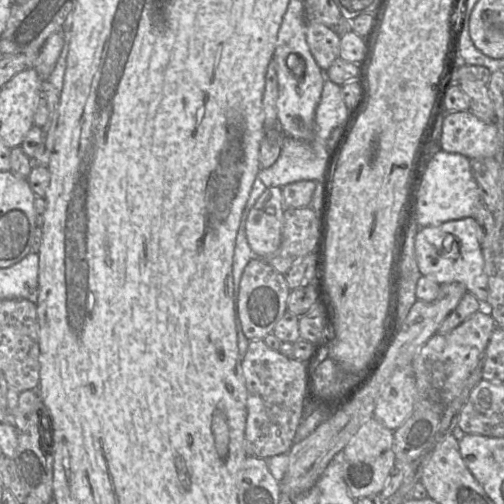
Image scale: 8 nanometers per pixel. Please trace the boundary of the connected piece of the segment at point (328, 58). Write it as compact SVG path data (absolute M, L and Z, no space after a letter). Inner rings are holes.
M309 23L306 40L316 63L326 72L339 57L341 37L328 26Z

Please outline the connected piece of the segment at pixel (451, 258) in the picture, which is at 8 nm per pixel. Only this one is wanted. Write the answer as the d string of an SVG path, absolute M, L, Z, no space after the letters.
M473 217L447 221L438 226L421 227L416 235L415 251L422 276L432 278L440 285L463 284L486 309L485 304L489 295L488 277L484 272L482 246L477 238L477 222Z

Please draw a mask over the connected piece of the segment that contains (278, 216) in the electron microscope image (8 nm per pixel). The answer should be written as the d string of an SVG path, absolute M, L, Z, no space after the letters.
M282 187L266 188L251 208L246 221L246 237L257 257L266 258L279 249L284 211Z

